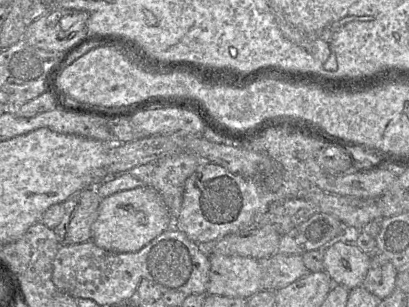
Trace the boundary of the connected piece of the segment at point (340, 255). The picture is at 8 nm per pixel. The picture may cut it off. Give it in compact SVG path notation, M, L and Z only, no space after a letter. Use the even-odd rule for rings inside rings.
M345 238L335 239L324 249L324 271L349 290L362 285L370 262L371 255Z

